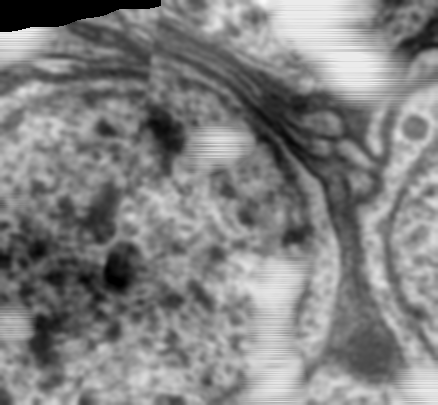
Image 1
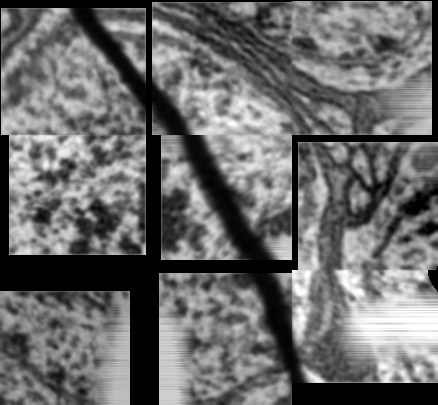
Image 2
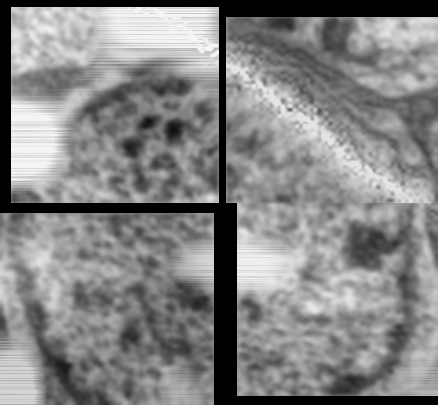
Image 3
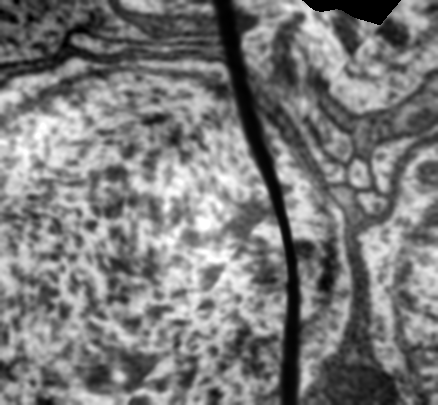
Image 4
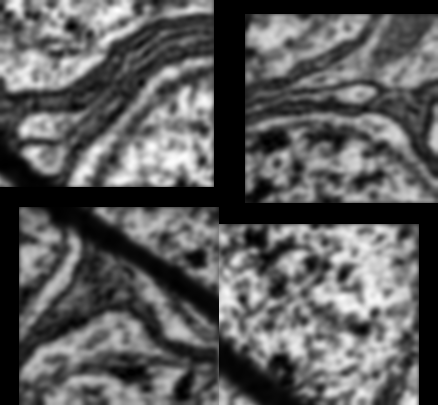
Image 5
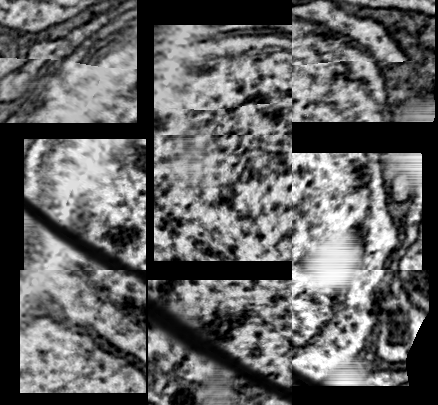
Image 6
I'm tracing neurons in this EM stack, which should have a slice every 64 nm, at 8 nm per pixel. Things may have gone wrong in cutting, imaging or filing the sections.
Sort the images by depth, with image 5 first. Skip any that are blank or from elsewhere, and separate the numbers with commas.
5, 1, 2, 3, 6, 4

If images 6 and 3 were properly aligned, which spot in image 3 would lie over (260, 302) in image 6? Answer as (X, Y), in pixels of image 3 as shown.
(148, 338)

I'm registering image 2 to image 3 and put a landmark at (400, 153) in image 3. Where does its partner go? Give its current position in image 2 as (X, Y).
(349, 153)

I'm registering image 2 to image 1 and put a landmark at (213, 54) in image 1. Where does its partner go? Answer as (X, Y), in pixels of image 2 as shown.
(233, 33)

